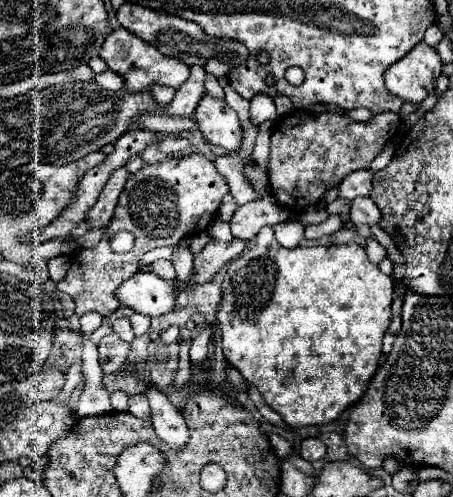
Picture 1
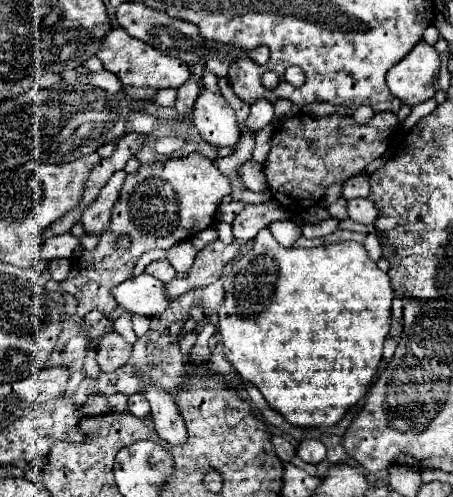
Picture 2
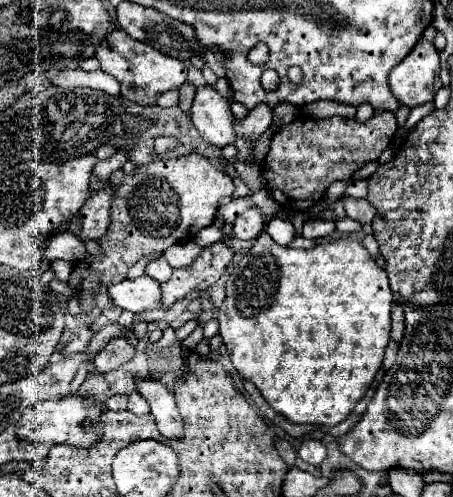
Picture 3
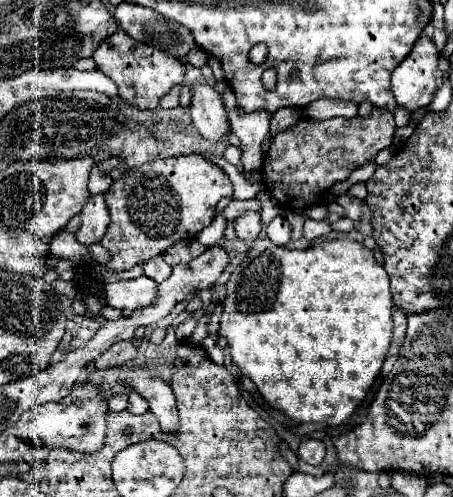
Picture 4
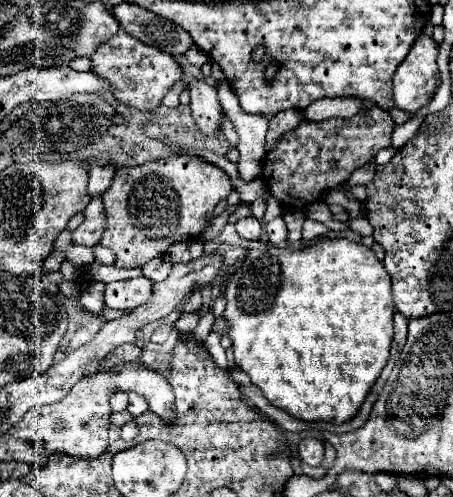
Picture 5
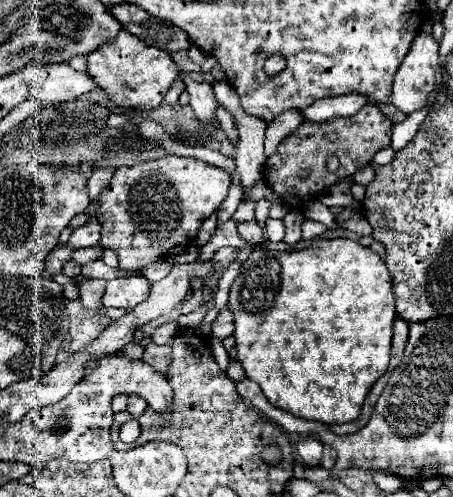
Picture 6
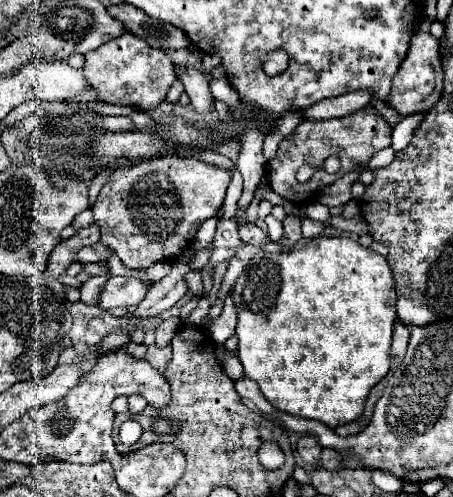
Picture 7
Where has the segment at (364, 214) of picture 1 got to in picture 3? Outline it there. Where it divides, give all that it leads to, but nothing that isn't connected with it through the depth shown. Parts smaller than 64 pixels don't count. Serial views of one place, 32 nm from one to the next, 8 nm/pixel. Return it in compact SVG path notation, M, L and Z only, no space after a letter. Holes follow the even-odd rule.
M342 196L342 200L344 200L348 218L352 218L360 224L372 224L372 220L376 216L376 210L372 208L372 204L368 204L366 200L360 200L360 198L346 198L346 196Z

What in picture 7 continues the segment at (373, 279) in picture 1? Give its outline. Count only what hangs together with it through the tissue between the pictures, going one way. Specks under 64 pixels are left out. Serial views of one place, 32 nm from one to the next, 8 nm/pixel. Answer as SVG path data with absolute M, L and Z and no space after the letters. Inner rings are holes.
M324 236L314 238L304 248L292 252L258 252L246 264L244 272L238 276L232 290L232 300L236 310L240 310L238 324L236 324L236 336L238 336L236 354L244 366L244 374L254 382L258 382L262 394L276 410L288 412L292 416L308 418L308 420L318 420L330 428L354 422L364 412L364 402L368 398L368 392L390 370L390 342L392 342L392 326L396 322L396 286L384 256L372 252L370 248L360 246L350 238L324 238Z

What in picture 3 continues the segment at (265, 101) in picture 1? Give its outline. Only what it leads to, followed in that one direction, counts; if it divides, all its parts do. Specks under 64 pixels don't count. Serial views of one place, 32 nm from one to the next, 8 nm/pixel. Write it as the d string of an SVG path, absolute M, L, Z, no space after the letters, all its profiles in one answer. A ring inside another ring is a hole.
M260 104L252 108L242 122L234 119L234 130L238 136L254 142L270 124L272 124L272 108L268 108L268 104Z

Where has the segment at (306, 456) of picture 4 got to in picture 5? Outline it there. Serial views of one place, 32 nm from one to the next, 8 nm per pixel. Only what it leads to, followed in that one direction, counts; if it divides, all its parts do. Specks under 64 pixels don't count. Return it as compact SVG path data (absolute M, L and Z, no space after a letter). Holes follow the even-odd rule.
M304 438L298 446L298 454L302 462L310 466L318 466L324 458L324 444L322 440L316 440L316 438Z

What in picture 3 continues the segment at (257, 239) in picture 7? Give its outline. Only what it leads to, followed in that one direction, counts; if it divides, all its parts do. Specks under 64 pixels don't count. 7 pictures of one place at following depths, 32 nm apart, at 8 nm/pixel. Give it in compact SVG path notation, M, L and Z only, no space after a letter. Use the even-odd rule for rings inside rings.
M258 206L248 208L232 224L234 236L240 240L254 240L264 230L264 226L266 226L266 218L264 218L262 208L258 208Z

